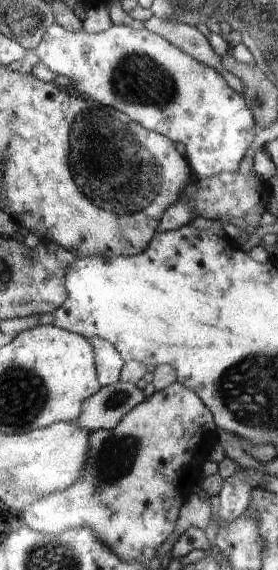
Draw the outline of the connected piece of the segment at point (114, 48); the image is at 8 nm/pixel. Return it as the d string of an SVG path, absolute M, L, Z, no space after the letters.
M55 23L48 27L34 50L42 65L72 81L76 94L96 101L103 108L118 110L146 130L160 133L183 145L186 148L185 157L188 157L192 172L198 179L239 171L238 165L254 139L253 114L244 103L245 98L232 91L220 72L203 65L160 35L145 28L136 30L117 24L104 32L67 31Z

